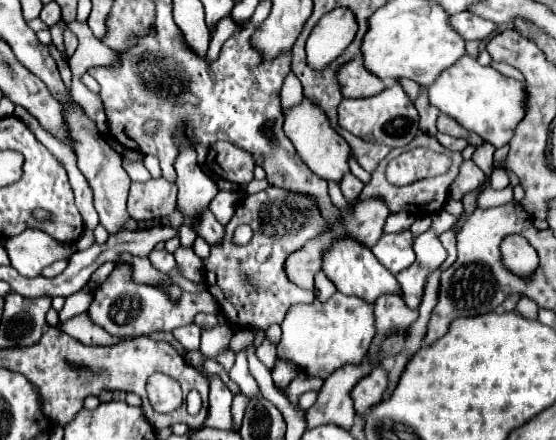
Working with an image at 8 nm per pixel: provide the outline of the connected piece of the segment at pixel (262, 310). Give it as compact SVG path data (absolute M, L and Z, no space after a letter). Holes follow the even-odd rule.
M266 187L264 191L242 197L234 217L226 225L222 245L214 247L210 259L204 261L208 291L220 303L222 313L226 309L226 319L244 327L266 329L272 323L282 323L292 305L312 303L316 293L290 283L284 273L284 261L290 253L304 247L306 241L314 239L324 227L326 219L322 217L320 207L314 203L314 199L306 199L306 195L294 195L290 191L282 191L282 187ZM242 223L252 227L252 239L246 245L236 245L232 237L236 227ZM229 294L238 298L222 303Z

